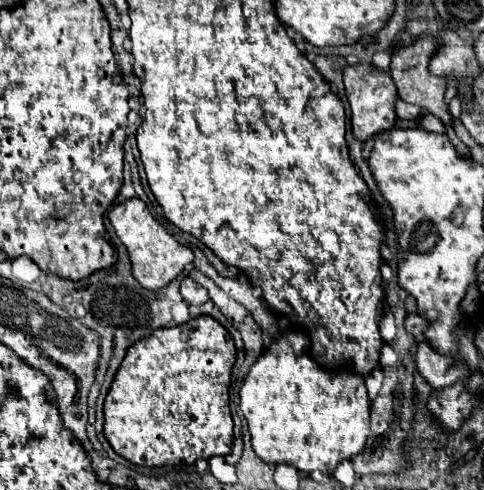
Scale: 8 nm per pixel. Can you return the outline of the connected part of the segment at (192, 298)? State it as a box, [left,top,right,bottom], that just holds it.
[181,278,209,304]

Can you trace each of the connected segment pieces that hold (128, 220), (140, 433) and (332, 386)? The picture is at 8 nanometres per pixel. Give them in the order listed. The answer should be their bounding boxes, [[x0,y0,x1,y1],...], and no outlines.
[[109,198,193,290],[105,316,235,466],[239,330,369,474]]

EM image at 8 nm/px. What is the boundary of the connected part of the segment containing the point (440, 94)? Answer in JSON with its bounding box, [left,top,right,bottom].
[391,36,453,124]

